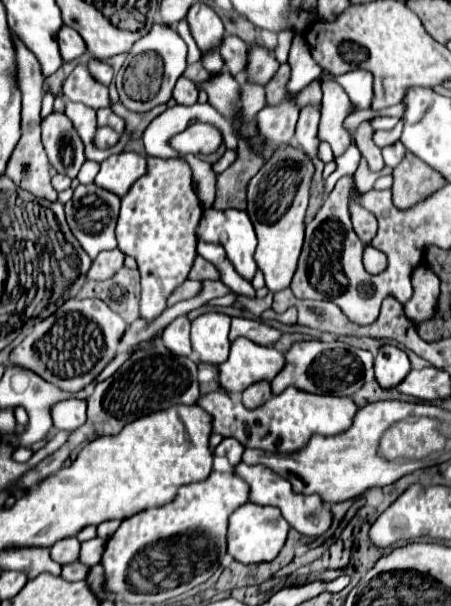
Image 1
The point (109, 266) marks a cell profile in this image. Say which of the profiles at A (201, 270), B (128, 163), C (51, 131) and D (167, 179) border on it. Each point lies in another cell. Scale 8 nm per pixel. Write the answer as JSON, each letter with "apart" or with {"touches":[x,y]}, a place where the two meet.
{"A":"apart","B":"apart","C":"apart","D":{"touches":[121,251]}}

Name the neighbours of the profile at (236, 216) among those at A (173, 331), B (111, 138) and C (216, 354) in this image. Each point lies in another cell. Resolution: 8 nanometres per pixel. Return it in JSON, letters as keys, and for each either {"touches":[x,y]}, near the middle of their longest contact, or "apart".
{"A":"apart","B":"apart","C":"apart"}

